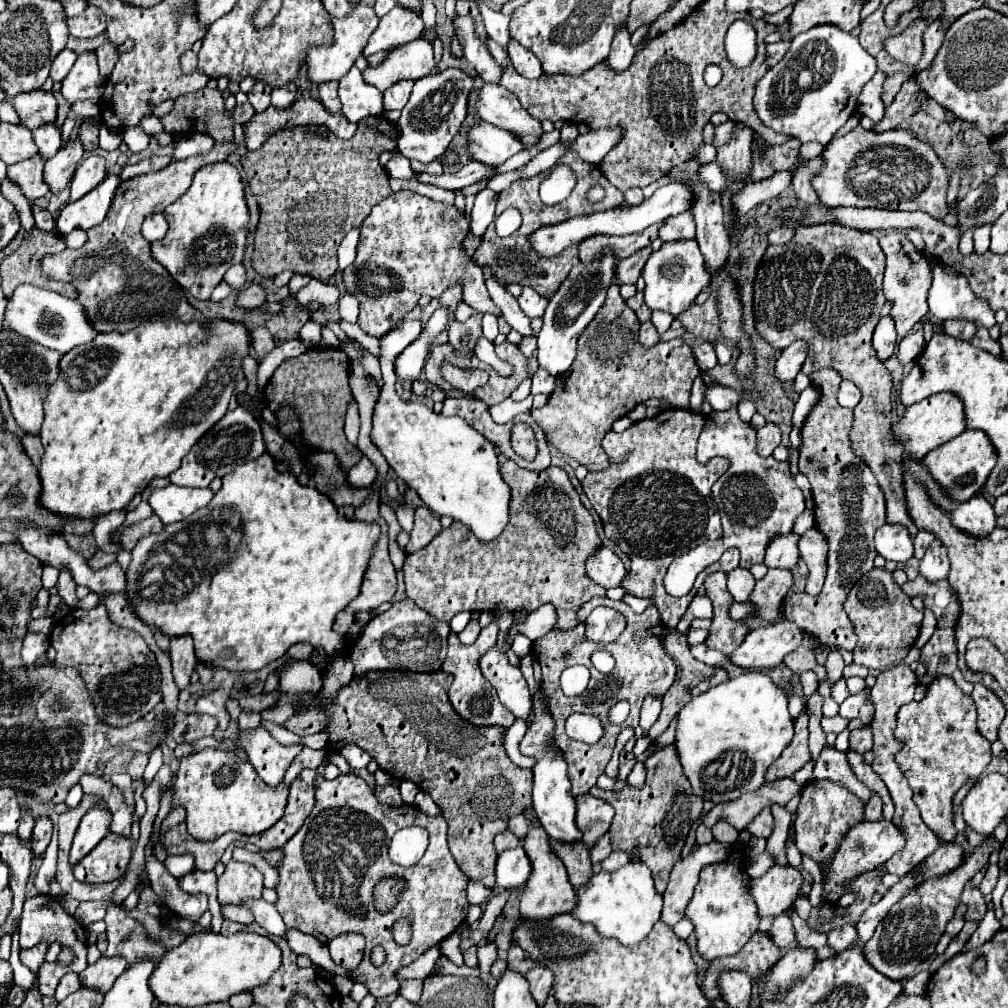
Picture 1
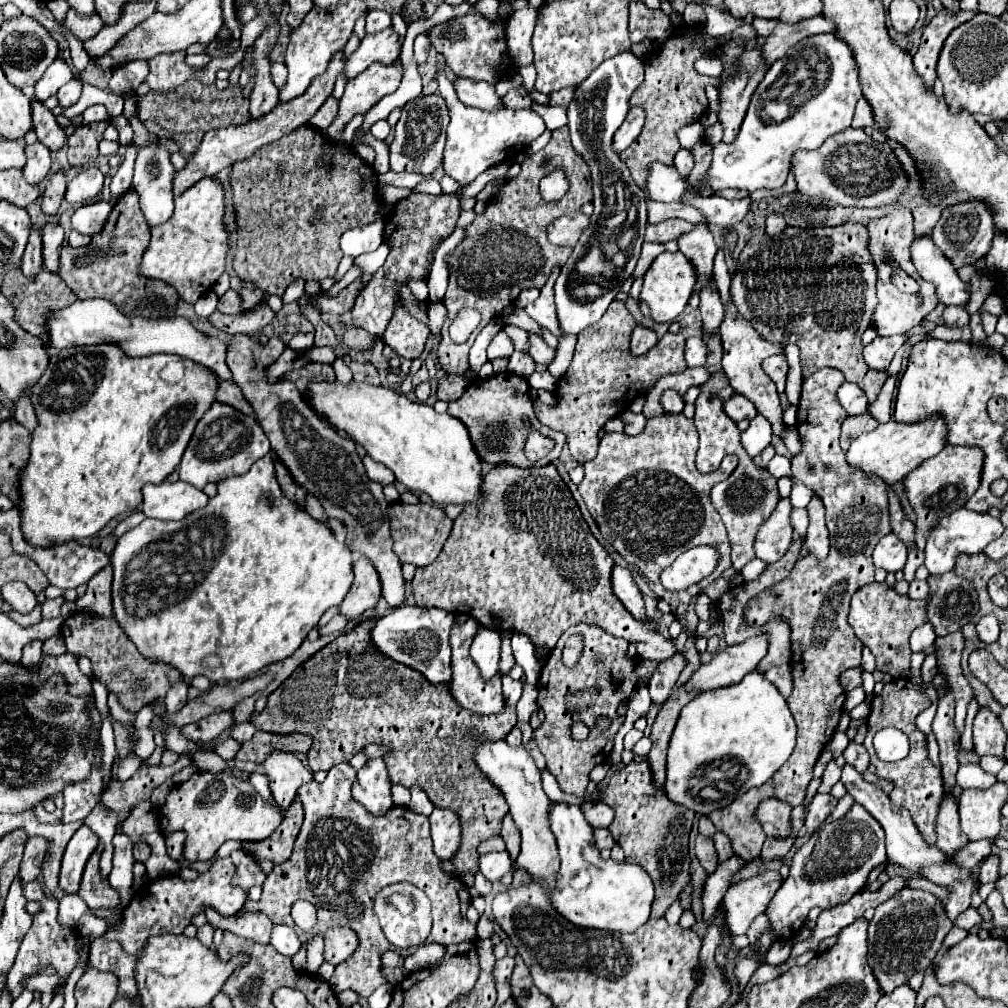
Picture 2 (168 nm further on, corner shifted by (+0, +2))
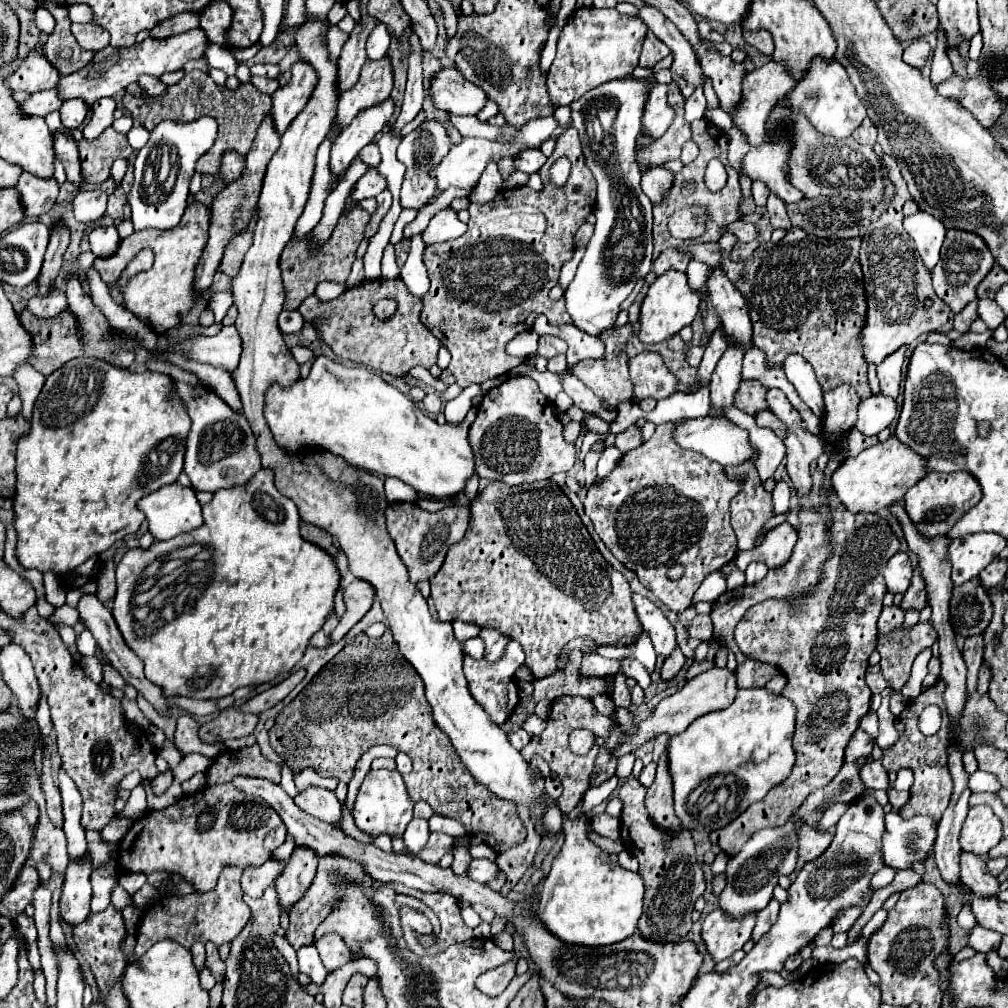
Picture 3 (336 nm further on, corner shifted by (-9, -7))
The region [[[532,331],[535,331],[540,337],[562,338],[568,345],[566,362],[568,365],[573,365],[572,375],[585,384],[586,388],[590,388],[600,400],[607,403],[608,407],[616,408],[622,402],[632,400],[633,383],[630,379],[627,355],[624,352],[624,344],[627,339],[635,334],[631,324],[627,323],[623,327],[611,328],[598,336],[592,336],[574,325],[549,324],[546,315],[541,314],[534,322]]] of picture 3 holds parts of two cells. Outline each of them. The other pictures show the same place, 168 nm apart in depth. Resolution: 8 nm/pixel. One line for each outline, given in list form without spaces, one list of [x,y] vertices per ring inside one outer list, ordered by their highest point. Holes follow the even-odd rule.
[[[541,314],[534,322],[532,331],[540,337],[551,336],[562,338],[568,345],[566,362],[568,365],[578,364],[581,360],[604,358],[604,342],[598,336],[592,336],[579,330],[574,325],[549,324],[546,315]]]
[[[627,323],[623,327],[611,328],[598,335],[604,342],[604,358],[599,360],[586,359],[573,365],[572,375],[575,375],[586,388],[590,388],[600,400],[608,404],[608,407],[616,408],[625,401],[632,400],[633,383],[630,379],[630,370],[628,369],[628,359],[624,352],[624,344],[627,339],[635,334],[631,324]]]

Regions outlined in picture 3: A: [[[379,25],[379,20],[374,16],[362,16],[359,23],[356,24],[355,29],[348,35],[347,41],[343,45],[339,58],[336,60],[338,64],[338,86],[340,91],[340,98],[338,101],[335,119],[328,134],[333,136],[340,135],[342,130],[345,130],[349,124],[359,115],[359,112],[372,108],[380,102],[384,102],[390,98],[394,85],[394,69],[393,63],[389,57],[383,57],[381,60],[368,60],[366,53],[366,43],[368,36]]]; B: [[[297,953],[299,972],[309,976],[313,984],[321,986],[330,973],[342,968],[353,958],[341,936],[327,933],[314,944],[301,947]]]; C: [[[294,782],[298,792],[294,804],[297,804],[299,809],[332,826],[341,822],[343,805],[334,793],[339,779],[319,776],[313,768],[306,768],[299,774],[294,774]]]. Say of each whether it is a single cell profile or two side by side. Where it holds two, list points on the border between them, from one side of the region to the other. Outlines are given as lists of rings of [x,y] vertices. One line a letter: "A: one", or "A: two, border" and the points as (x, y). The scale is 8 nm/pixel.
A: two, border (368, 60), (362, 65), (356, 82), (340, 93)
B: two, border (314, 944), (321, 963), (330, 972)
C: two, border (333, 791), (321, 786), (310, 786), (298, 794)

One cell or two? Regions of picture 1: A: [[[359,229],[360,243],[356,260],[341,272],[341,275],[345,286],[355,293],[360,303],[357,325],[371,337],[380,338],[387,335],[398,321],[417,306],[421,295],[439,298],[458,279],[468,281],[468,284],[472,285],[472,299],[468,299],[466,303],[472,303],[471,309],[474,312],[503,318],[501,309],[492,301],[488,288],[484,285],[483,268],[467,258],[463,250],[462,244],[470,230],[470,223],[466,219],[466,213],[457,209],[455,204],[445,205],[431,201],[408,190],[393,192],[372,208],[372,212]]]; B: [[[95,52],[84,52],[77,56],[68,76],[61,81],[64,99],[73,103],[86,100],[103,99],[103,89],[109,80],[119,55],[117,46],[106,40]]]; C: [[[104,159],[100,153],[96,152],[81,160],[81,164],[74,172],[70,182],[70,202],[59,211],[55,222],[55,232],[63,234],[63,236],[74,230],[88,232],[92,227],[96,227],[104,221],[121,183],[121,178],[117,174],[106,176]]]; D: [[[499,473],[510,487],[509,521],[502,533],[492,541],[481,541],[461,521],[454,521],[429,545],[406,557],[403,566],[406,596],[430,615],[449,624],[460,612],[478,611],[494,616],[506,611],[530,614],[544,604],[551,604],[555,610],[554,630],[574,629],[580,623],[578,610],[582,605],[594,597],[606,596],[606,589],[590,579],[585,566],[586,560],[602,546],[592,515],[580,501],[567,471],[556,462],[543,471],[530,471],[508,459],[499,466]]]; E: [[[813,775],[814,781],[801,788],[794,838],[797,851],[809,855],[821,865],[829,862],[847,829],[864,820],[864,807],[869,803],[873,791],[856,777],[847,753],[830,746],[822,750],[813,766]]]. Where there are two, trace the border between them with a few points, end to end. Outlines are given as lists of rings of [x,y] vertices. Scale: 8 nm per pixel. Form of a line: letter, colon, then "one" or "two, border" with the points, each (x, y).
A: one
B: two, border (95, 51), (98, 72), (106, 80)
C: two, border (106, 177), (80, 198), (70, 200)
D: one
E: two, border (815, 778), (826, 779), (840, 784), (851, 792), (864, 806)

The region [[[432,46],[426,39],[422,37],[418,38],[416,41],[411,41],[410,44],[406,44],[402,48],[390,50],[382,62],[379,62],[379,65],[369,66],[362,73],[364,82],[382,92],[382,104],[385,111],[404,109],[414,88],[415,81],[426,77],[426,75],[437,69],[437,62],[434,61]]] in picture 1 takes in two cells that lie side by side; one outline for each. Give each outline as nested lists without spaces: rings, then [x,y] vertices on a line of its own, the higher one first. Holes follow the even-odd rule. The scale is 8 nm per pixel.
[[[421,37],[402,48],[390,50],[379,65],[367,67],[362,78],[381,92],[397,81],[422,79],[437,69],[432,46]]]
[[[414,80],[397,81],[396,84],[382,92],[383,109],[385,111],[404,109],[404,106],[408,103],[414,84]]]

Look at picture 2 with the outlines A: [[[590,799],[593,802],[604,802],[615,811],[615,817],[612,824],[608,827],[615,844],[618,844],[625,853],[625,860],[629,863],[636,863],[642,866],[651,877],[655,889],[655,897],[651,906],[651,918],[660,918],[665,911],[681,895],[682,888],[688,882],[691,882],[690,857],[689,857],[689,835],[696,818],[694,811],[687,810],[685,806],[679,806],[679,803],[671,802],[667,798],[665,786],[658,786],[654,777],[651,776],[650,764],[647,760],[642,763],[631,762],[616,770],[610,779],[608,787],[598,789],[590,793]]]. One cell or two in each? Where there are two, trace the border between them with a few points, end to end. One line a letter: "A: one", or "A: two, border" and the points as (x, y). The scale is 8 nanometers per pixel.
A: one

